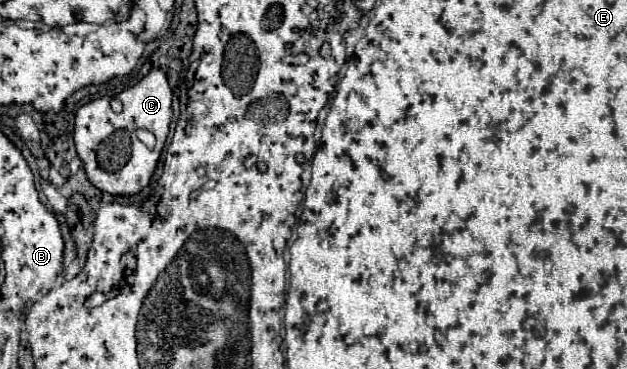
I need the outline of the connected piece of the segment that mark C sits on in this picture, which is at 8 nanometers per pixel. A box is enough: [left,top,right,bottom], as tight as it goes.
[74,69,172,195]

